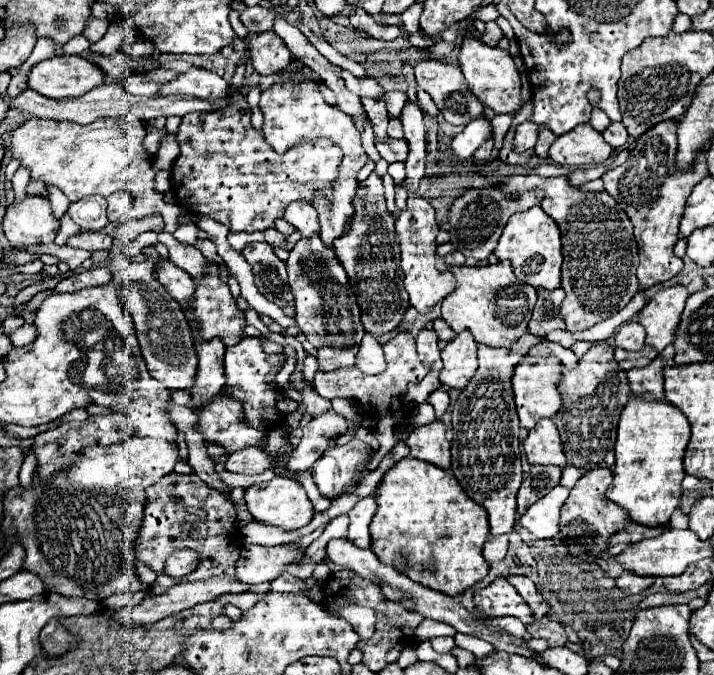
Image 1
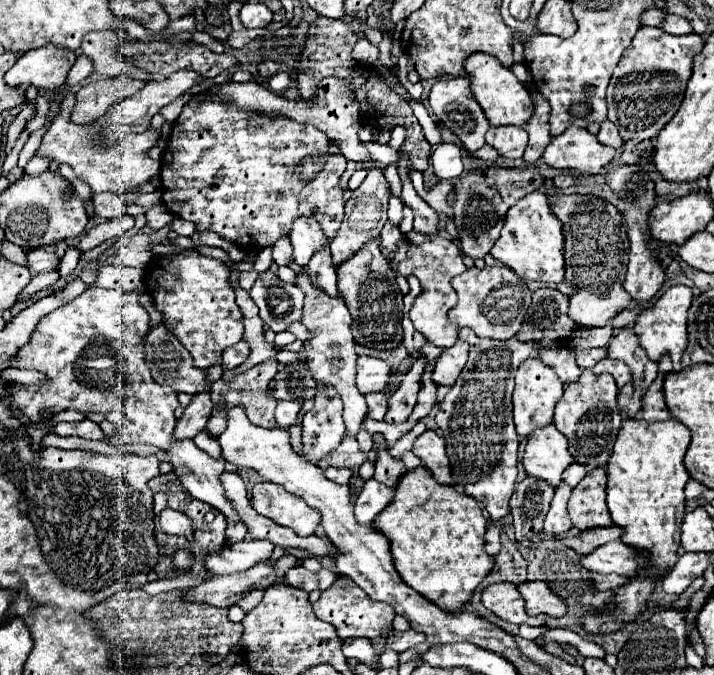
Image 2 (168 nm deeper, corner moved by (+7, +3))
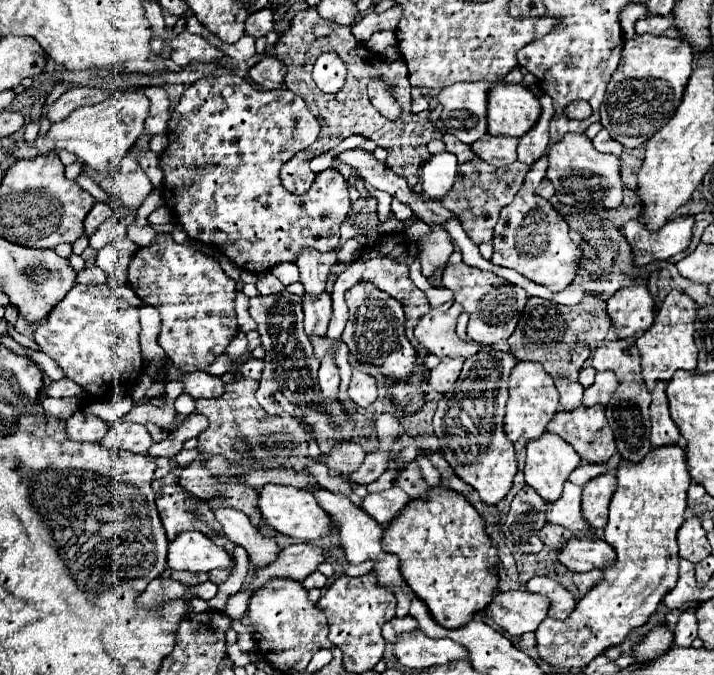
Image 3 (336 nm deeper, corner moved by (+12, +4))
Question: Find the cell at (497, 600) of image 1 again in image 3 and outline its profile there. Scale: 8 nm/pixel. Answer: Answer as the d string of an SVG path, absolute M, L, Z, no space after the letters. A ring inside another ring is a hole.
M510 590L498 592L488 608L484 610L500 628L504 628L512 636L520 636L524 632L534 632L548 612L548 598L532 592Z

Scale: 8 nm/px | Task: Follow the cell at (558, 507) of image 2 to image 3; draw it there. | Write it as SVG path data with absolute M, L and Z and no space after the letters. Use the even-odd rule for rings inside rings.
M566 482L562 496L550 504L548 522L564 526L572 532L580 532L584 528L590 528L588 522L582 518L582 512L580 512L580 492L582 492L580 486Z

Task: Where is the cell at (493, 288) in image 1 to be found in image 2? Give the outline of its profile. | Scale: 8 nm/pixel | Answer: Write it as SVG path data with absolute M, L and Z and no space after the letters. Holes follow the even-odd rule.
M493 265L485 269L465 269L461 275L453 277L453 289L459 295L457 307L449 311L449 321L459 327L473 329L479 337L487 339L511 339L519 333L525 311L531 303L531 291L521 277L517 277L509 267Z

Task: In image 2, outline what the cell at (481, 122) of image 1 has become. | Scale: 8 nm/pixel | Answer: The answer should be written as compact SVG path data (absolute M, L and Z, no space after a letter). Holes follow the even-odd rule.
M441 143L433 151L431 163L433 173L437 179L455 179L463 173L463 161L461 161L461 147L457 143Z

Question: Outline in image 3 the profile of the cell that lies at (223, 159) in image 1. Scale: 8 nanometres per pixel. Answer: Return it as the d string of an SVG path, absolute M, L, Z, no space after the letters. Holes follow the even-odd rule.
M204 76L194 82L180 98L168 120L168 148L160 156L164 172L162 198L172 216L180 222L192 240L218 246L238 268L260 274L280 262L294 262L300 248L312 246L320 252L336 250L340 242L340 224L344 222L350 198L348 184L334 168L320 172L314 186L302 194L290 194L280 184L280 168L296 152L308 148L318 138L318 122L294 92L258 90L240 76Z

